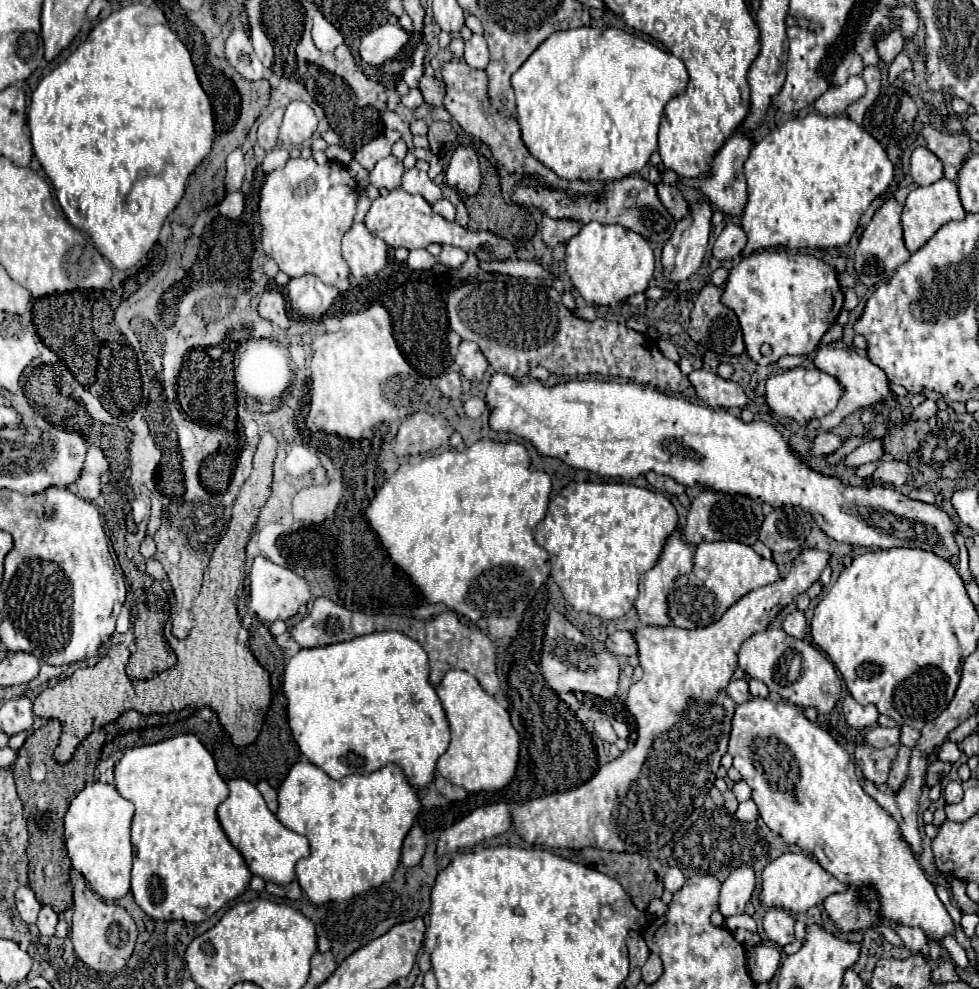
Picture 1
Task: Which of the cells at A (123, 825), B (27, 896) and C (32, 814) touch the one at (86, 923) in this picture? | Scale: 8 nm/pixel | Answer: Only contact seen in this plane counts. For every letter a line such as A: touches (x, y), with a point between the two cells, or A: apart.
A: touches (101, 896)
B: apart
C: touches (72, 892)

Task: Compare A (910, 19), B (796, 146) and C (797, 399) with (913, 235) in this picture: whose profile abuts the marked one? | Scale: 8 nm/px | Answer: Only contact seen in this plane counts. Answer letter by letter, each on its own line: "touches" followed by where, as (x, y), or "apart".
A: apart
B: apart
C: apart

